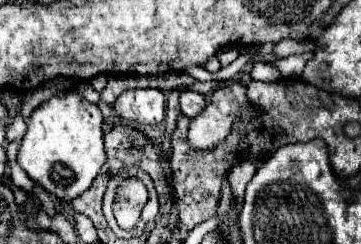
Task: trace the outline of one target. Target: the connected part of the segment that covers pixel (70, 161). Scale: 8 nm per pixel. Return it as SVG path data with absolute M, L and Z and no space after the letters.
M79 92L53 96L33 110L17 152L17 164L49 194L65 202L75 200L91 186L105 162L101 126L101 110L87 102Z

